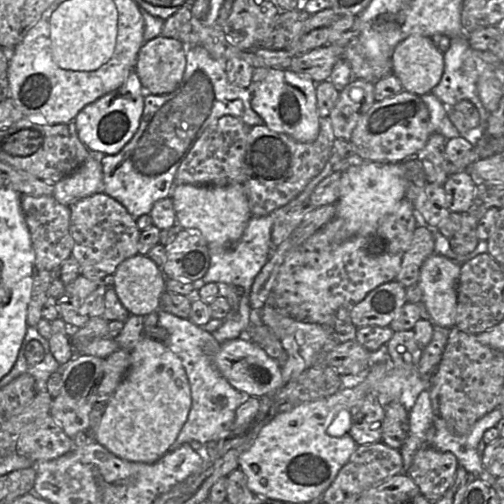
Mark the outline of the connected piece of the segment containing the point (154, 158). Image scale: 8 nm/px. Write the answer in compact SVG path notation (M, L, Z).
M186 46L186 67L176 89L163 95L146 93L140 125L133 138L117 154L99 156L103 171L103 193L119 201L135 220L143 214L149 214L156 201L171 196L180 163L212 122L224 115L232 115L250 127L264 123L251 107L250 90L229 82L224 65L225 62L214 59L203 46Z

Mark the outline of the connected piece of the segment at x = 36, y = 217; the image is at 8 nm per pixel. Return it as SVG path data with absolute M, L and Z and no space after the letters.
M21 195L20 205L35 253L34 266L46 269L48 271L61 266L66 259L72 256L73 238L70 233L70 208L59 203L52 195Z

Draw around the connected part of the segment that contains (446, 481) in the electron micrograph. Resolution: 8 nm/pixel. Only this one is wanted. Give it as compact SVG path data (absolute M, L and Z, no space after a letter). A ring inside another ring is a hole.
M425 444L414 455L407 475L418 486L420 494L434 503L453 485L458 465L451 452L442 452Z

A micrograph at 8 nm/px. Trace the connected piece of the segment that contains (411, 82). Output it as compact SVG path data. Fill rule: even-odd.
M412 34L402 40L392 55L393 74L400 81L403 90L416 95L425 95L440 82L444 72L444 54L434 45L431 38Z

